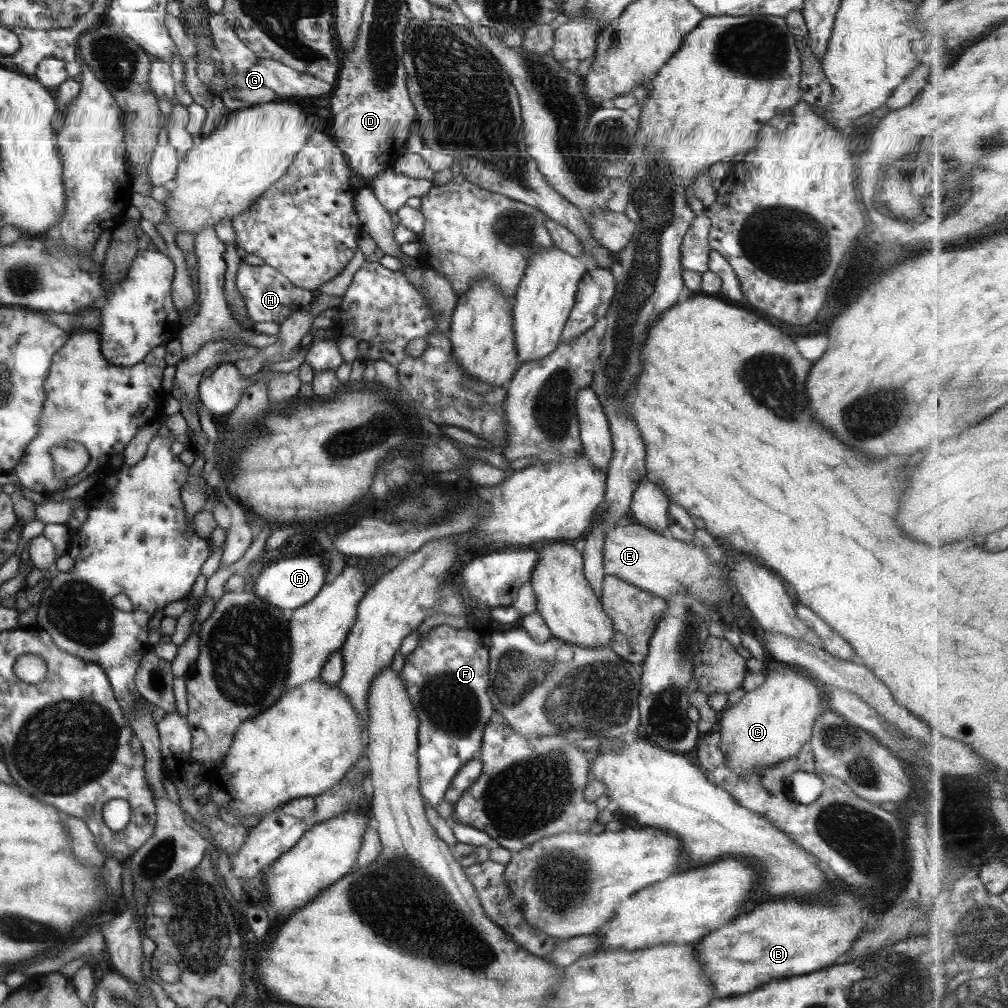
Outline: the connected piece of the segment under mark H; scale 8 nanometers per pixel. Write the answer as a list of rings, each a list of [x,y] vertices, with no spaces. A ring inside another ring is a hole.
[[[241,261],[236,274],[237,291],[245,302],[247,316],[255,324],[257,322],[276,322],[281,325],[296,309],[310,304],[316,298],[311,290],[298,288],[288,281],[275,268],[268,265],[246,265]]]

